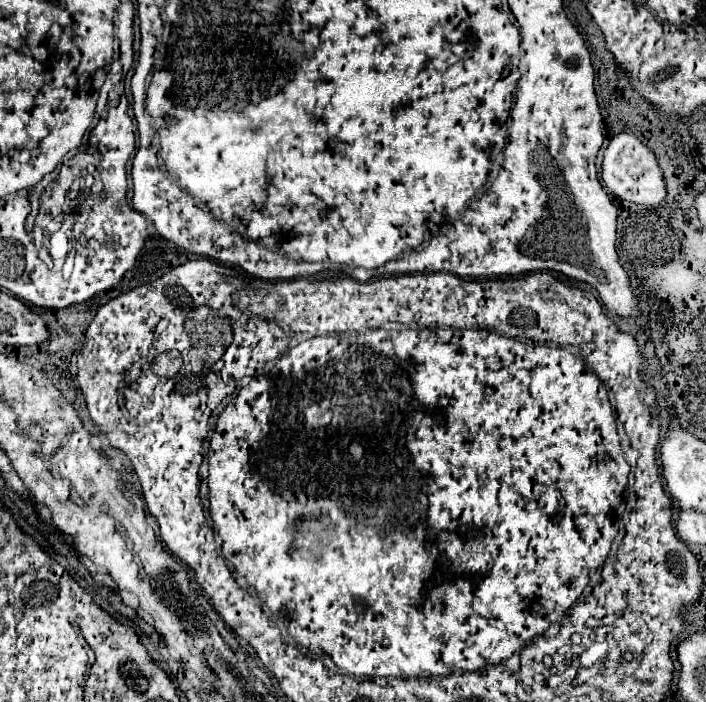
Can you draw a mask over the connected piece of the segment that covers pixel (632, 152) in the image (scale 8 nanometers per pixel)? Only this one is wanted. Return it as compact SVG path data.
M622 132L610 140L602 158L602 180L606 182L608 190L612 190L618 198L634 204L656 206L666 196L662 170L658 168L654 154L634 134Z

